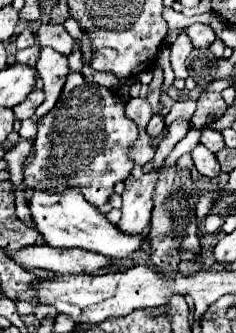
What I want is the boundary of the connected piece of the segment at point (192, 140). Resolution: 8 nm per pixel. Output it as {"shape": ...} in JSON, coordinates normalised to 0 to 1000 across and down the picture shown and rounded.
{"shape":[[[805,390],[797,408],[746,432],[746,444],[720,456],[720,468],[703,474],[703,486],[712,486],[712,492],[737,492],[763,468],[797,462],[797,456],[839,432],[839,414],[847,414],[847,390]]]}

